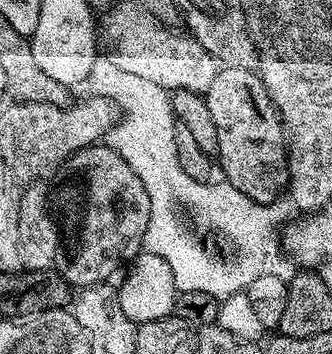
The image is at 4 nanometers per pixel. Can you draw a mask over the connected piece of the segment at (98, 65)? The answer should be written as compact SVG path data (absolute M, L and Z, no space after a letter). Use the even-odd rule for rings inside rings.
M98 58L94 62L89 81L95 95L105 96L118 106L120 117L109 130L106 143L109 148L122 154L122 158L126 158L130 170L142 178L142 186L146 186L150 194L150 222L144 235L143 251L153 252L170 266L177 293L202 290L204 294L223 298L245 291L250 282L254 282L254 278L262 278L262 274L285 278L293 275L294 265L282 251L280 231L285 220L283 210L276 208L280 206L259 204L246 198L246 194L242 194L242 190L233 184L195 180L186 174L186 170L182 170L178 162L178 146L174 146L174 126L178 121L172 112L169 89L118 70L118 66L106 58ZM176 203L196 208L197 214L210 227L229 236L233 246L240 248L236 257L233 260L219 260L211 256L180 221Z

